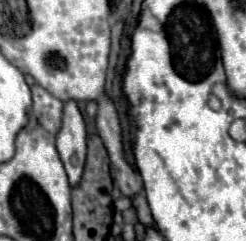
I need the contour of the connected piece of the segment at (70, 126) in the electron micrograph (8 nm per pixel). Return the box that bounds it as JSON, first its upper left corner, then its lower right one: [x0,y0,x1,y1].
[57,100,85,186]

